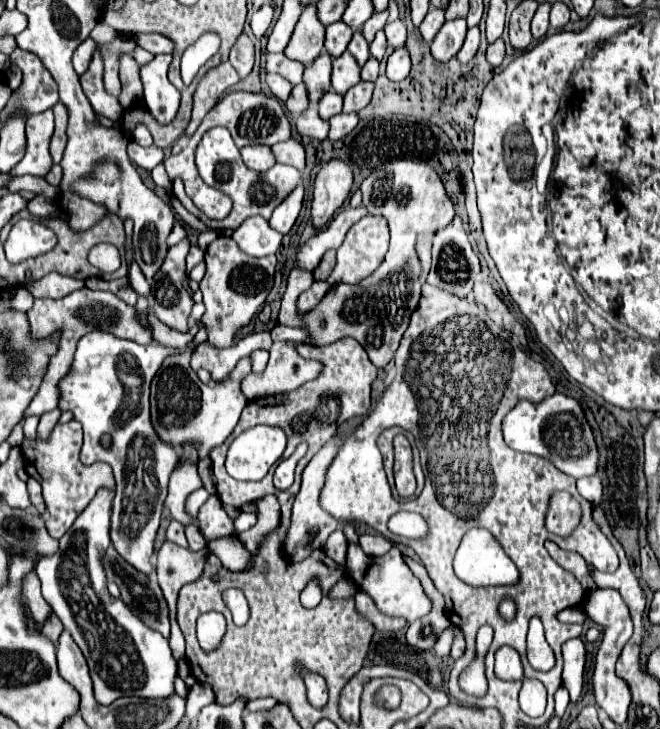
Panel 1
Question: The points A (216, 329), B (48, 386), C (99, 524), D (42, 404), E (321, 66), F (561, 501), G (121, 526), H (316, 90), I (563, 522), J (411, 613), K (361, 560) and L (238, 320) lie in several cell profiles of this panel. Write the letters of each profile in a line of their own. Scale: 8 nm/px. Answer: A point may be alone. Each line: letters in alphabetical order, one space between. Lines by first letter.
A L
B D
C
E H
F I
G
J K

